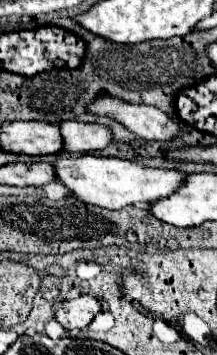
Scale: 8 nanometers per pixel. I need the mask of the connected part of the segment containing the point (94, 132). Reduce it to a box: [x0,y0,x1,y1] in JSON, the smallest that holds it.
[60,120,112,152]

